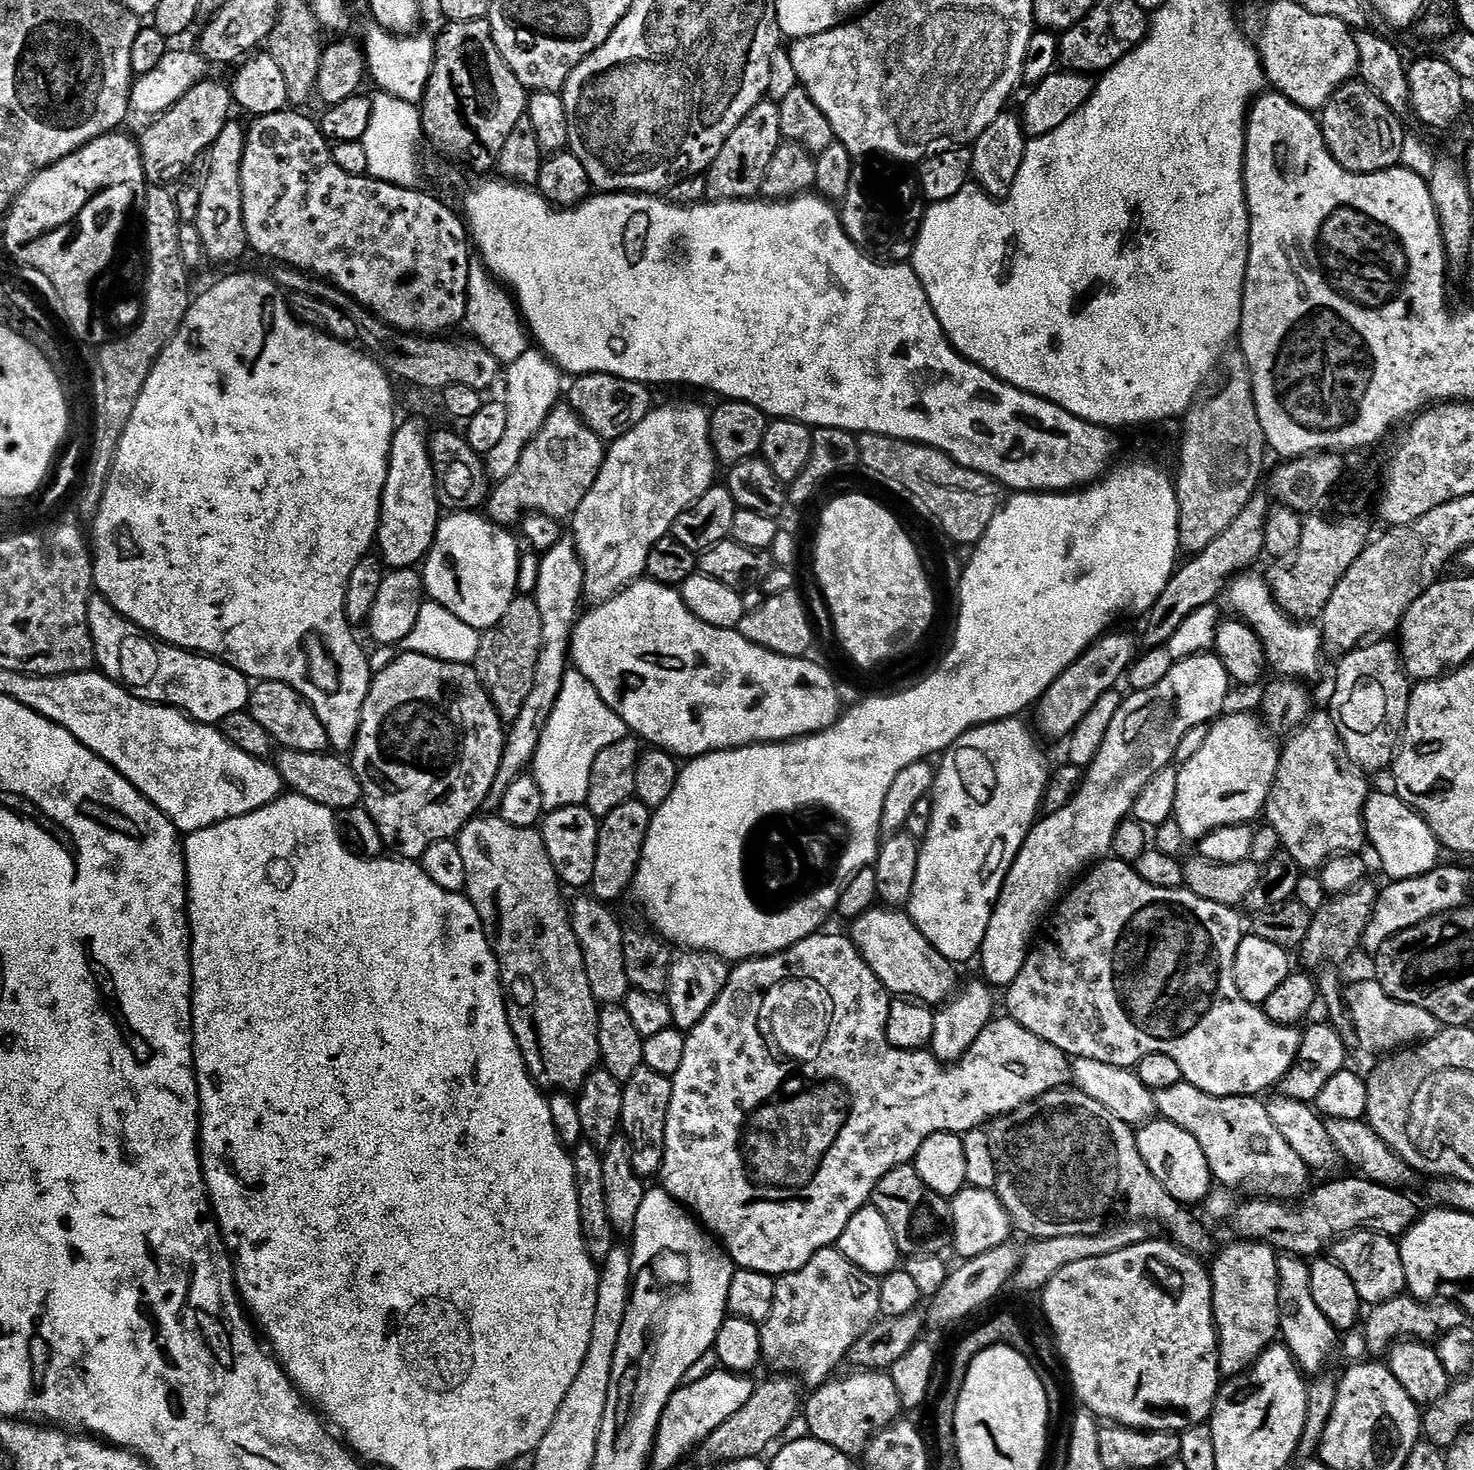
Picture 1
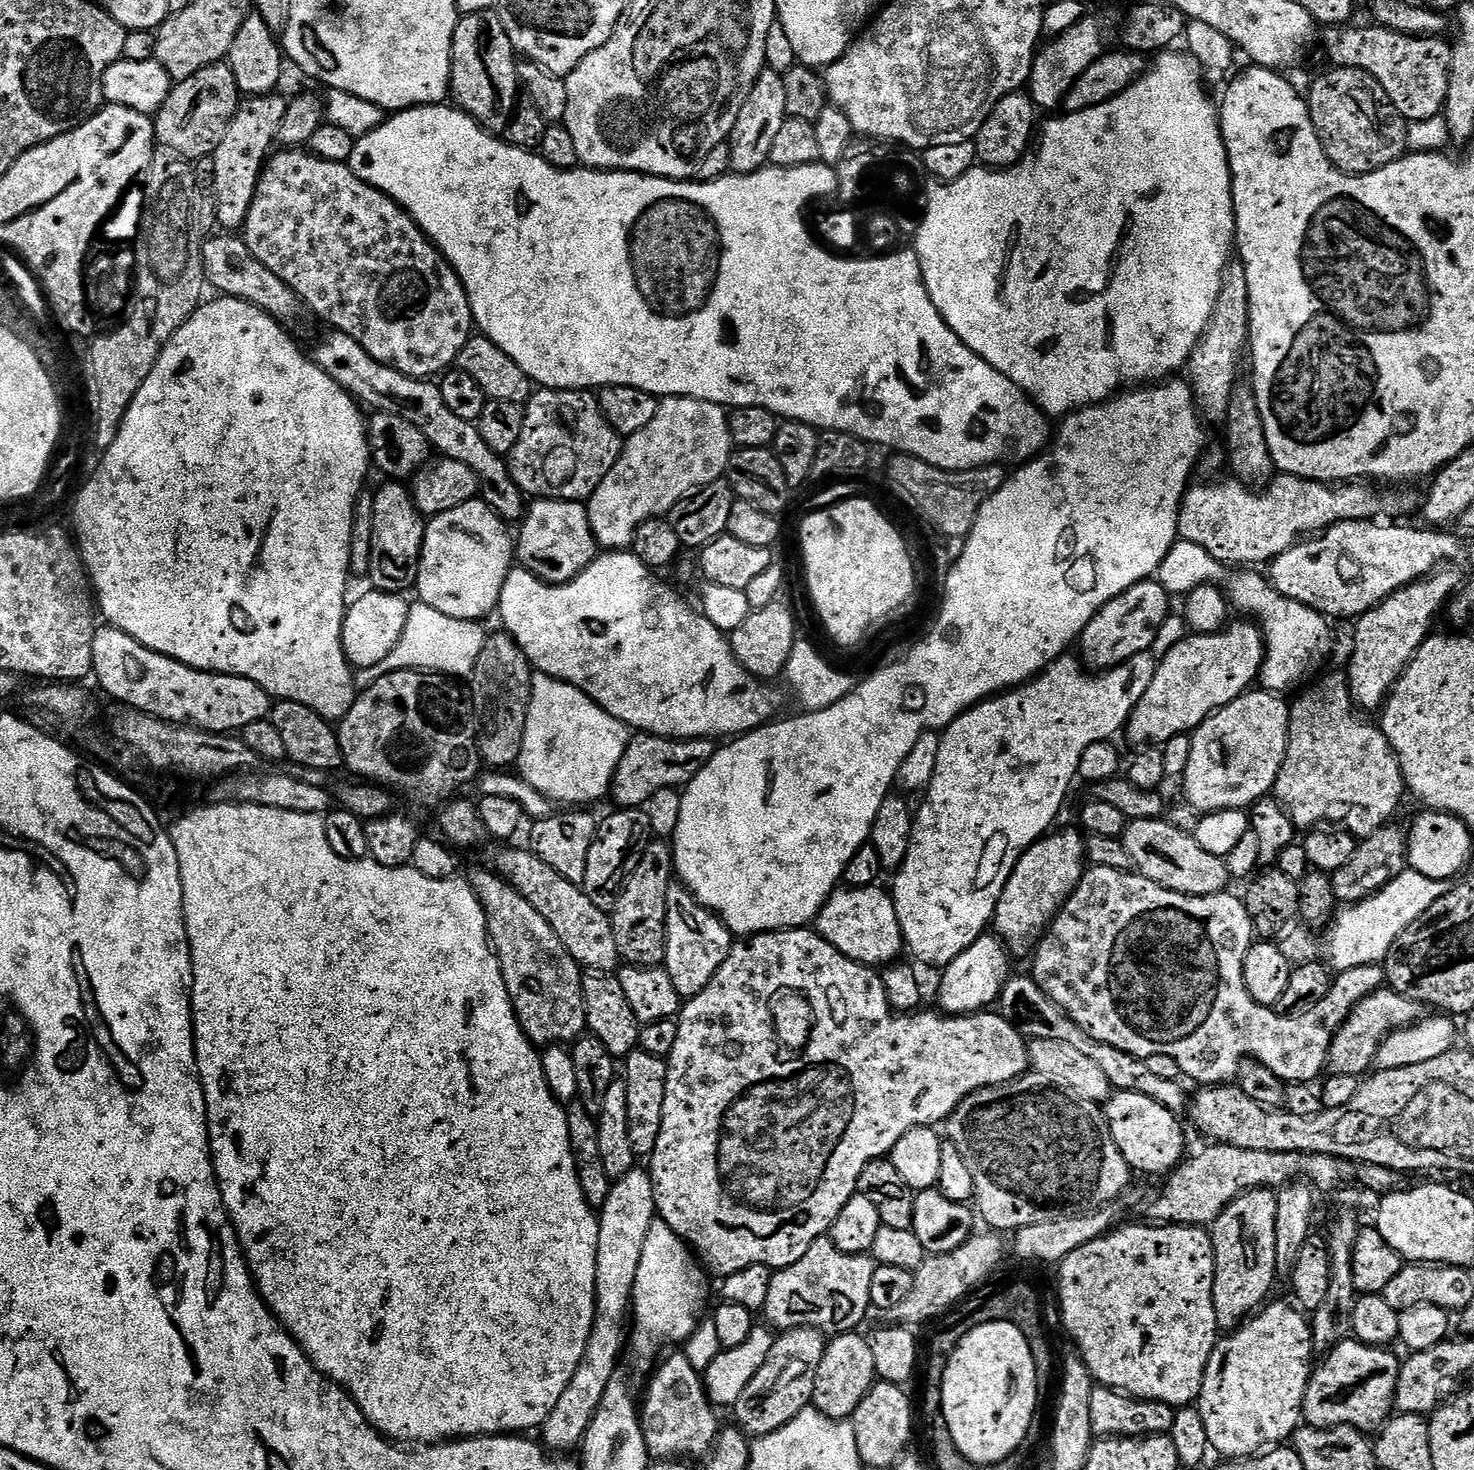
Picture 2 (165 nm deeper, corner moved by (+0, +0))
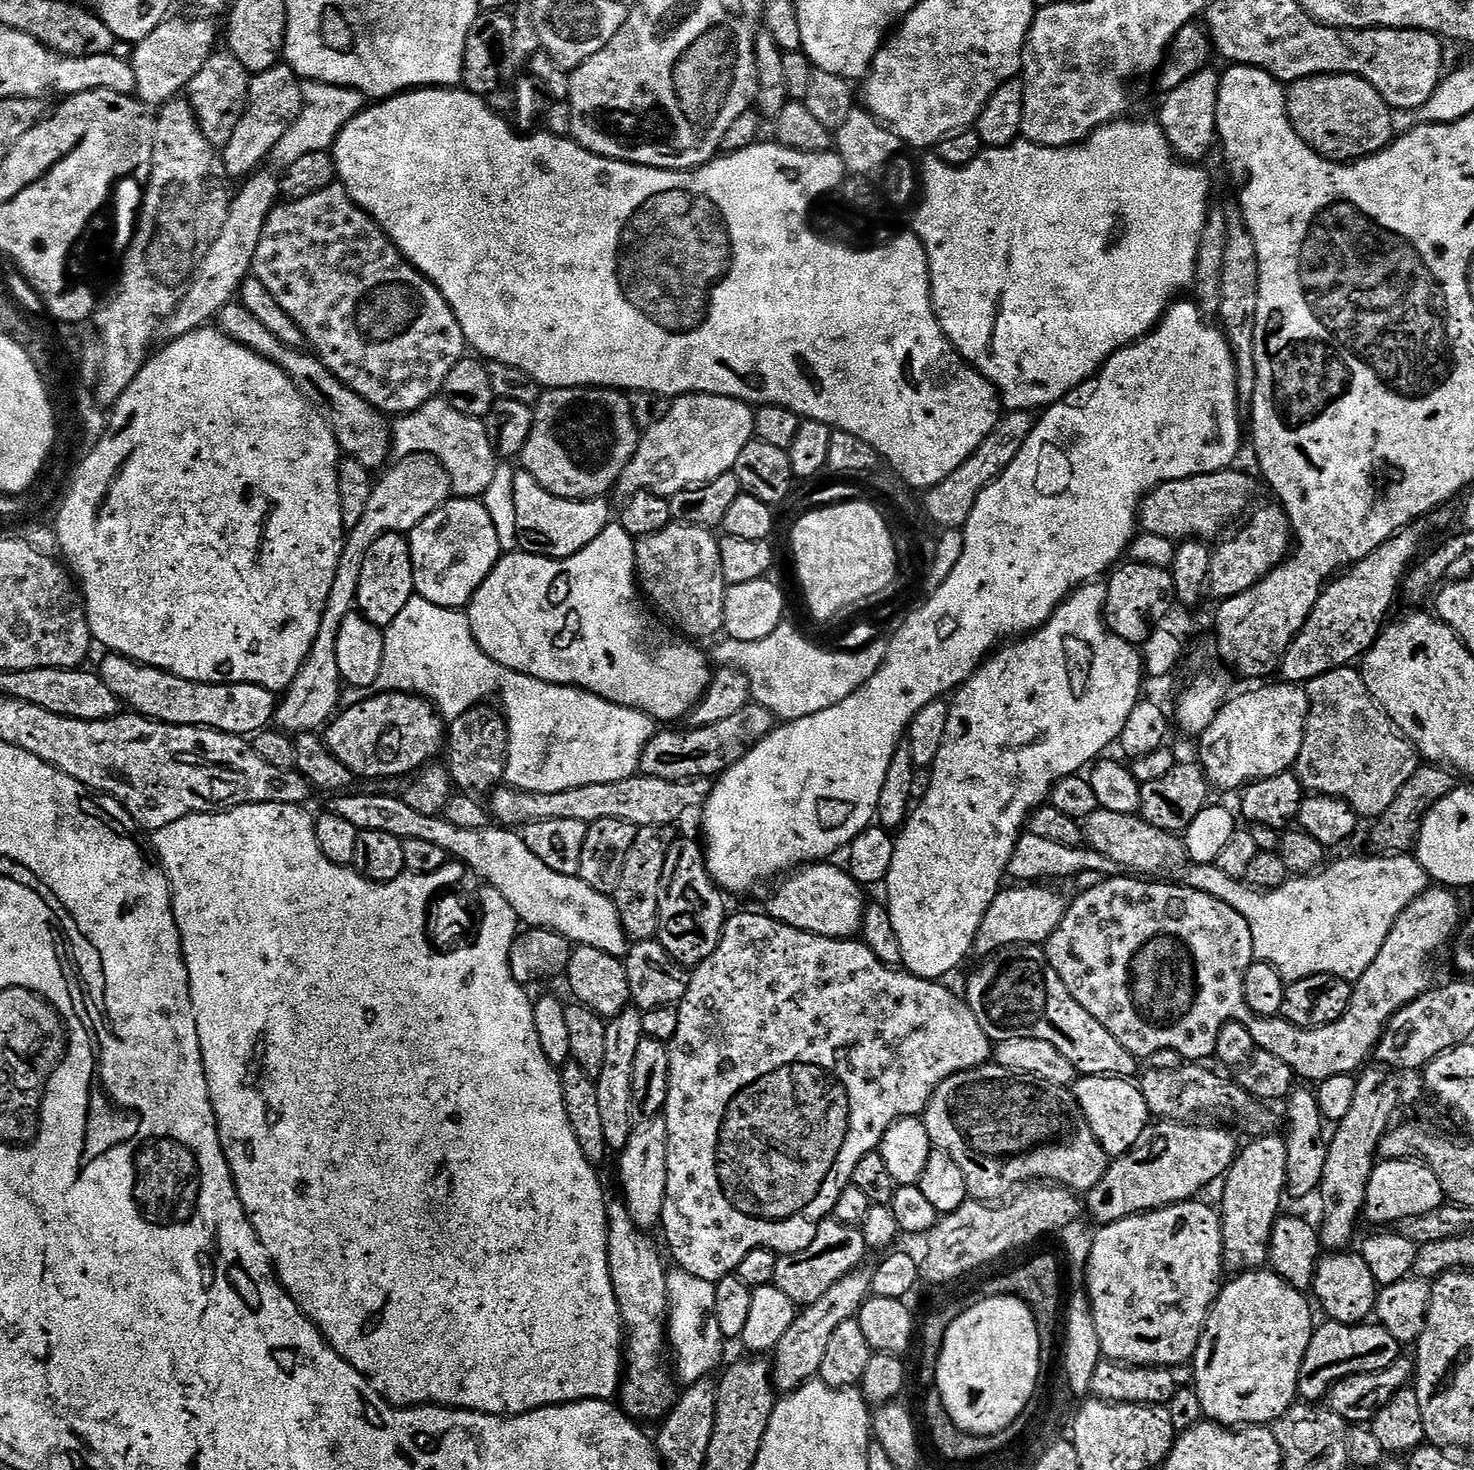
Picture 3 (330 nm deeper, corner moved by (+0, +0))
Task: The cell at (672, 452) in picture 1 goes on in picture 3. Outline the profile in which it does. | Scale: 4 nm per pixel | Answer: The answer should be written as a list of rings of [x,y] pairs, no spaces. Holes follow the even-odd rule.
[[[704,392],[677,396],[672,400],[670,414],[666,414],[666,418],[658,422],[658,426],[643,429],[638,450],[620,475],[618,492],[624,498],[633,496],[635,492],[653,492],[671,498],[685,488],[695,488],[697,484],[710,482],[735,469],[738,454],[742,454],[742,446],[746,446],[754,438],[755,427],[753,409],[743,400],[735,400],[729,396],[708,396]]]

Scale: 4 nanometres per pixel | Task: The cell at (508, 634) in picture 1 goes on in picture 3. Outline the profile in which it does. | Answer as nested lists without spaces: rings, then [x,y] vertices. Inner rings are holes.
[[[503,715],[459,716],[446,728],[446,767],[452,783],[461,793],[491,793],[504,780],[504,767],[508,761],[508,726]]]

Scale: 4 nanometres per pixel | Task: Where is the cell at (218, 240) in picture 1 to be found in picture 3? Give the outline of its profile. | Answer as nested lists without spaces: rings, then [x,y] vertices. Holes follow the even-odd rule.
[[[286,62],[275,64],[270,70],[257,72],[252,76],[246,110],[242,118],[238,118],[234,135],[222,150],[224,168],[230,175],[251,177],[259,169],[256,167],[271,157],[278,138],[282,138],[282,134],[286,134],[286,130],[294,126],[302,110],[301,83],[296,71]]]

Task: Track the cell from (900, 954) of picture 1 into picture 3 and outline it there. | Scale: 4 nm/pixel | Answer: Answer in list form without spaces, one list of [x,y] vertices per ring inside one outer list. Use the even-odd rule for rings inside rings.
[[[813,862],[795,869],[776,886],[766,912],[786,926],[835,940],[855,937],[863,929],[866,899],[860,893],[861,885],[843,867],[835,868],[832,862]]]

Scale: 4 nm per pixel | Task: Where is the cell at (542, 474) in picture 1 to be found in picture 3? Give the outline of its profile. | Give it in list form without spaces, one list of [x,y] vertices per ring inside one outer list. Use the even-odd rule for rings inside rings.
[[[549,388],[534,405],[534,426],[518,460],[550,494],[567,500],[607,497],[634,458],[642,430],[634,422],[628,396],[614,388]]]

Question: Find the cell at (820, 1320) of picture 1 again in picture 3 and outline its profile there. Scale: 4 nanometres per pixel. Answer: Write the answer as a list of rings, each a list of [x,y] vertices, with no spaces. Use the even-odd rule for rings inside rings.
[[[835,1218],[823,1220],[818,1225],[818,1234],[814,1234],[814,1242],[810,1242],[806,1250],[785,1252],[777,1259],[775,1286],[798,1306],[813,1304],[830,1290],[830,1286],[861,1267],[865,1263],[864,1255],[869,1255],[869,1252],[857,1225],[843,1224]]]

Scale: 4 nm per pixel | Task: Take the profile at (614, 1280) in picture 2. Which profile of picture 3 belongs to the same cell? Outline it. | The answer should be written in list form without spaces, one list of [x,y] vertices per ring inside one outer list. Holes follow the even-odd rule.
[[[648,1118],[637,1123],[630,1134],[630,1142],[619,1149],[620,1188],[624,1205],[630,1210],[630,1218],[645,1230],[660,1224],[662,1206],[666,1202],[666,1154],[668,1131],[662,1118]]]

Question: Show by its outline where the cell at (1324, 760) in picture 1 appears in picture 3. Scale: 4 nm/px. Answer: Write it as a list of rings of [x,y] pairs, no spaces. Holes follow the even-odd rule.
[[[1355,667],[1335,668],[1308,681],[1308,721],[1294,771],[1305,793],[1345,800],[1361,818],[1375,818],[1394,802],[1422,760],[1416,747],[1370,694]]]

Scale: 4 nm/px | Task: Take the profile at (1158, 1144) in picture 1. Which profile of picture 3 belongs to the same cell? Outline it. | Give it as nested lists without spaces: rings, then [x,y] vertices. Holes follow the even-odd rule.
[[[1080,1076],[1074,1085],[1074,1091],[1090,1130],[1094,1130],[1094,1138],[1098,1138],[1102,1150],[1109,1158],[1125,1156],[1140,1141],[1149,1126],[1150,1113],[1146,1106],[1146,1098],[1142,1098],[1139,1087],[1131,1079],[1119,1076]]]

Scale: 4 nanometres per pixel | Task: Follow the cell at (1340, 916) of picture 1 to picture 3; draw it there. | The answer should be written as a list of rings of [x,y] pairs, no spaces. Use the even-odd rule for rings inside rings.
[[[1421,763],[1419,768],[1410,774],[1406,786],[1398,790],[1394,802],[1386,806],[1382,815],[1375,817],[1372,833],[1368,840],[1372,843],[1371,851],[1376,854],[1408,854],[1416,847],[1420,839],[1420,831],[1424,825],[1424,818],[1435,804],[1442,802],[1446,794],[1453,792],[1458,786],[1458,776],[1453,769],[1439,764]]]

